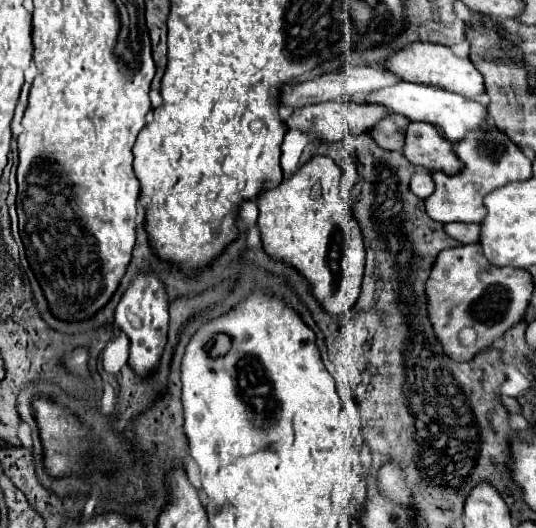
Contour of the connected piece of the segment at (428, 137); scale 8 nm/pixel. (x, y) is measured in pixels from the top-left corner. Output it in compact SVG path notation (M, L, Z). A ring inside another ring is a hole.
M409 123L405 129L403 155L409 163L429 171L443 171L449 175L461 171L461 161L453 153L453 143L445 141L433 125Z

